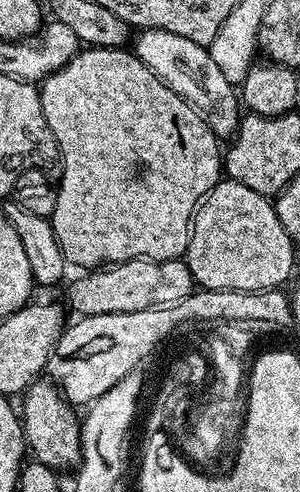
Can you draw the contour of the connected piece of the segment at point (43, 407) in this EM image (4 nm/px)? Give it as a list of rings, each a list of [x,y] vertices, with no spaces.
[[[40,378],[22,393],[23,408],[21,407],[21,423],[25,437],[26,447],[36,461],[50,468],[62,470],[62,468],[78,469],[81,458],[81,442],[79,430],[80,417],[75,417],[76,409],[64,399],[63,393],[52,383],[50,379]]]

